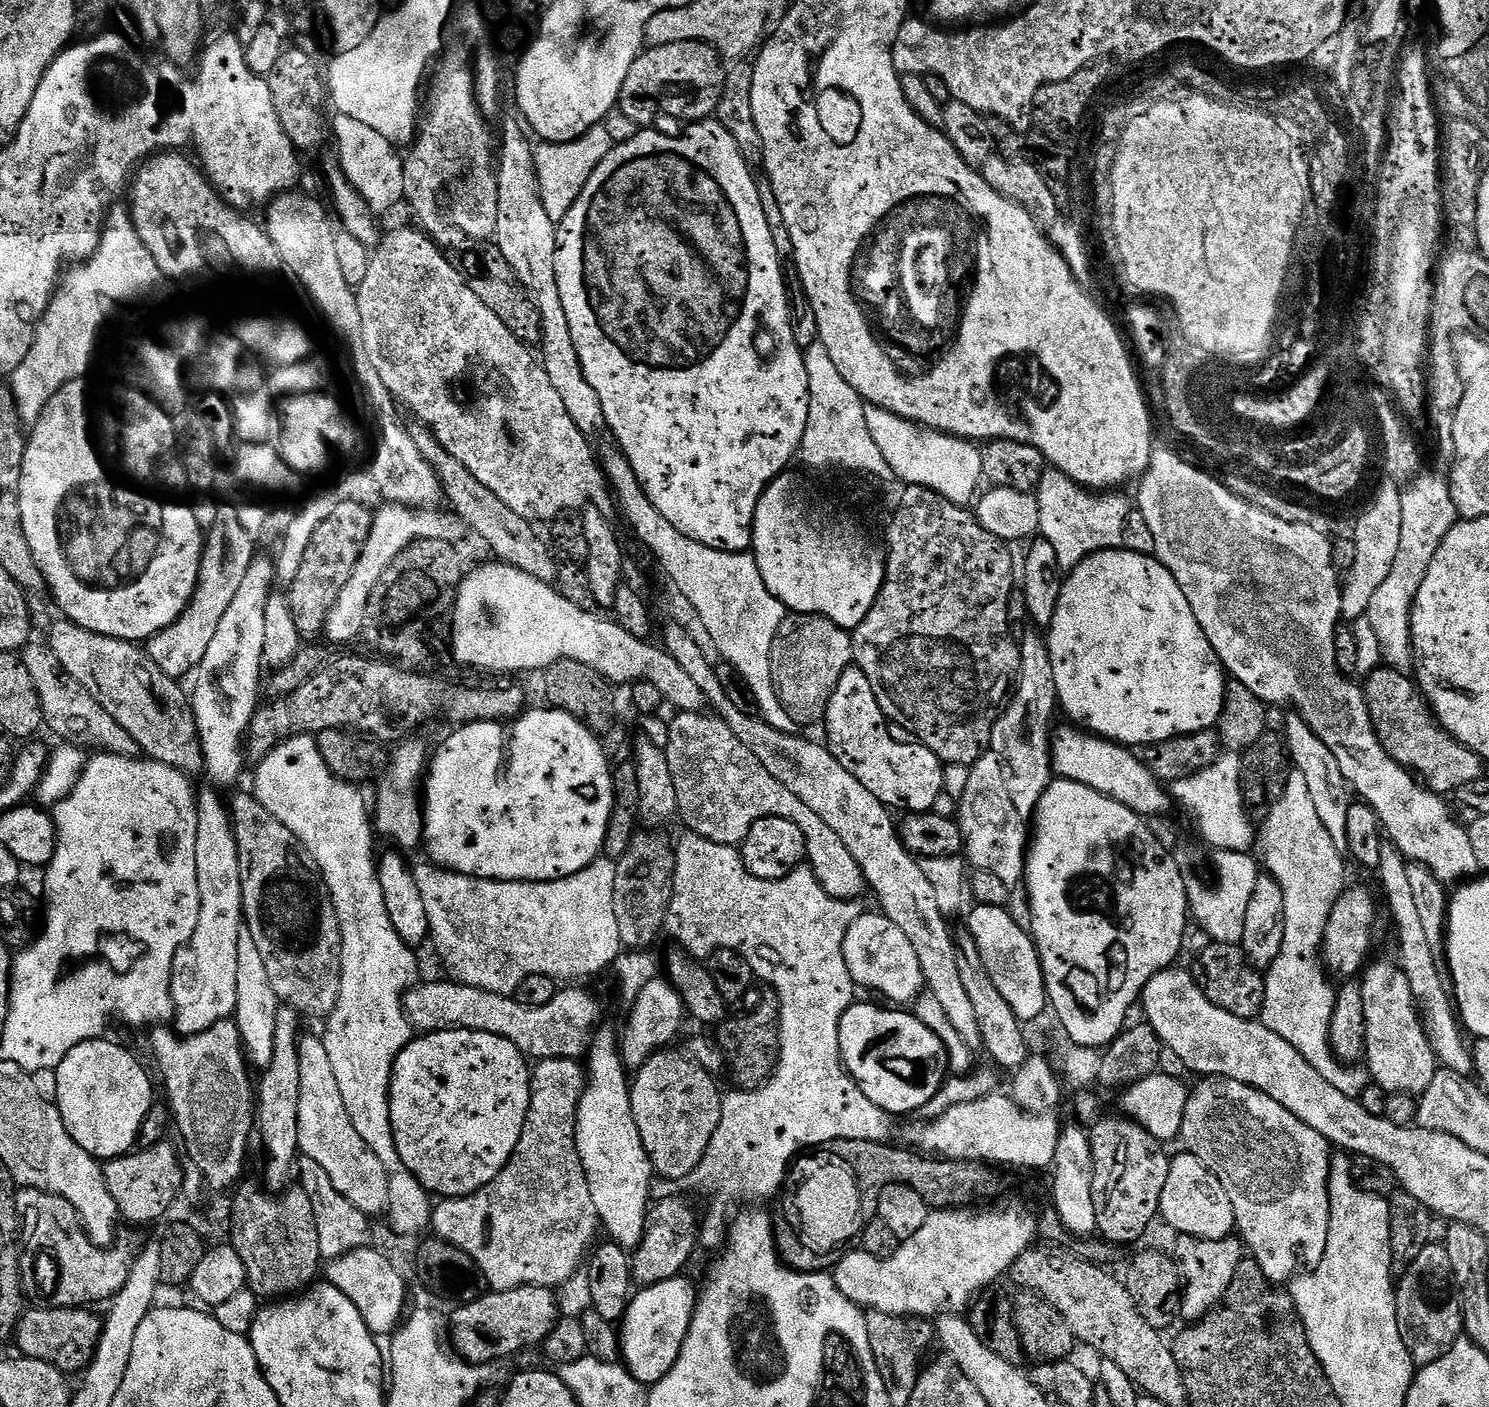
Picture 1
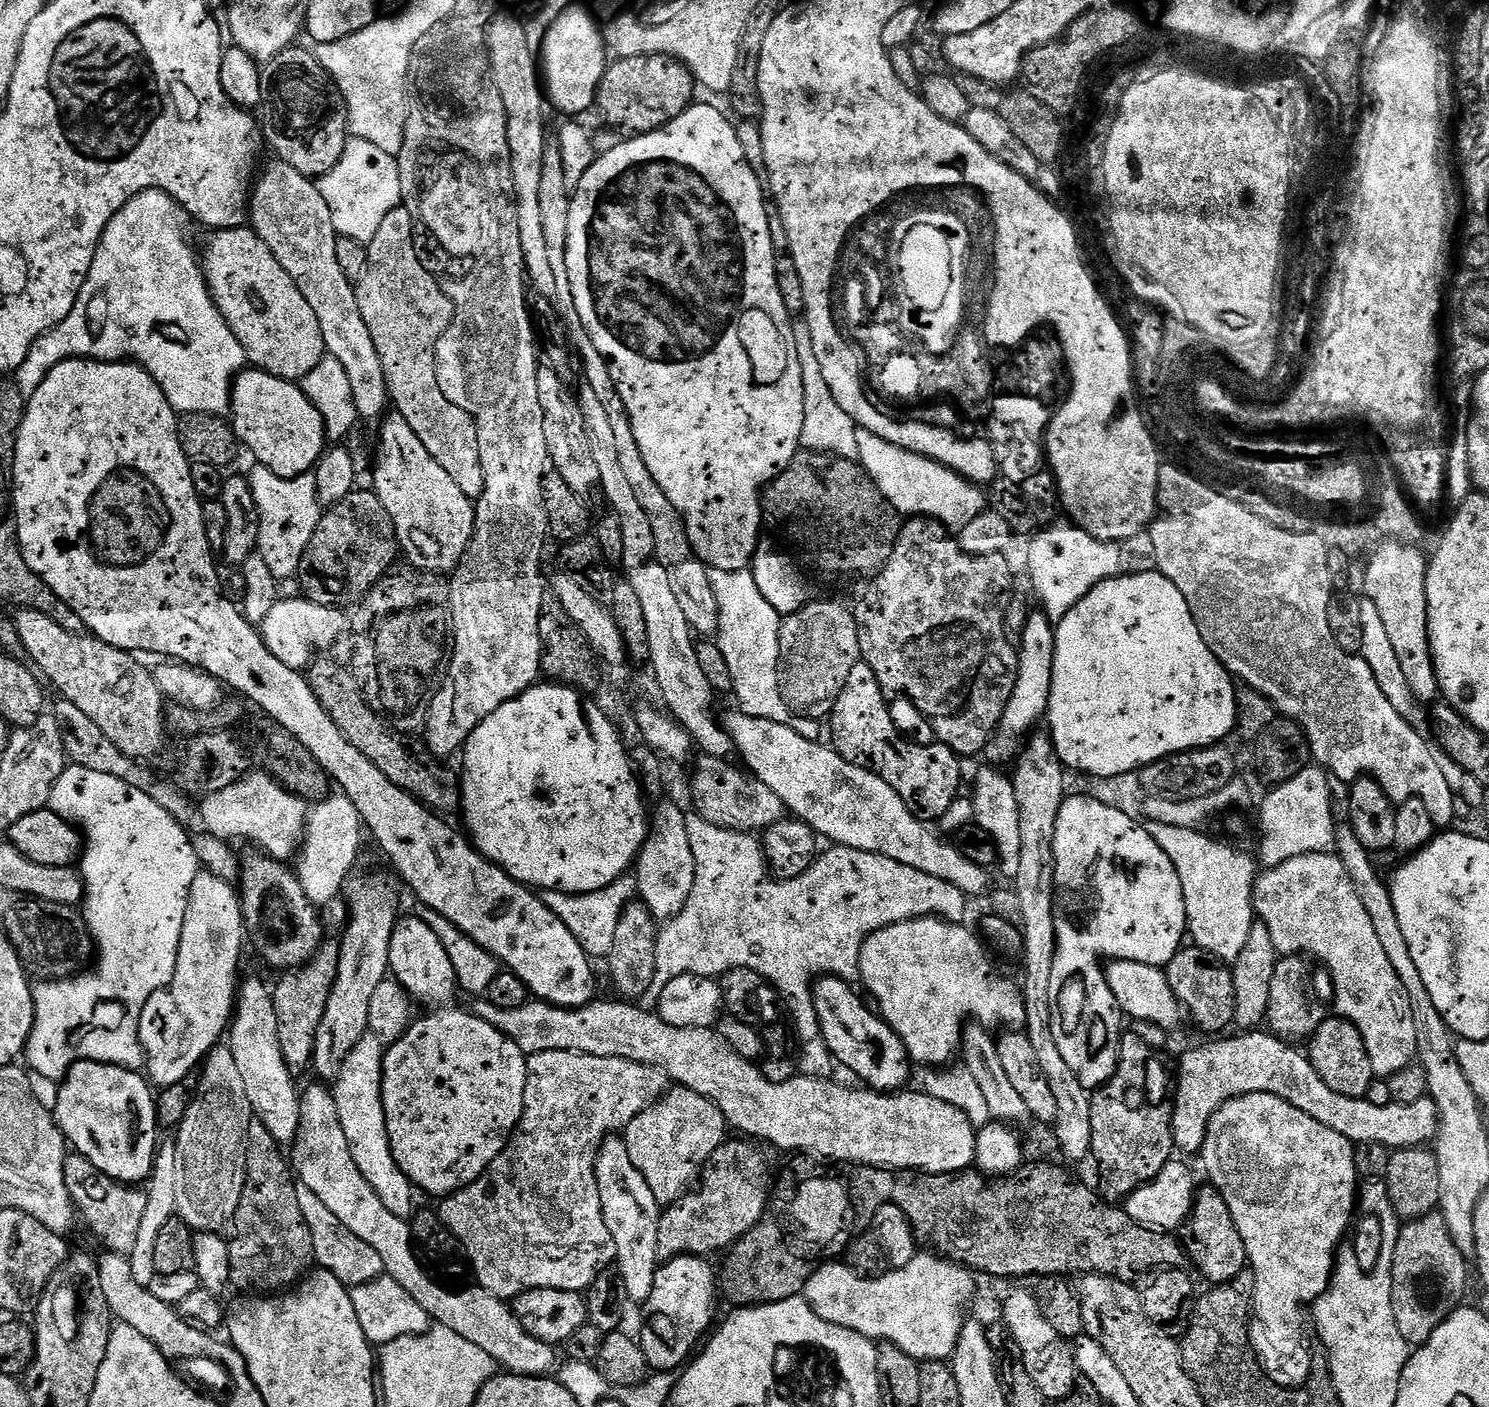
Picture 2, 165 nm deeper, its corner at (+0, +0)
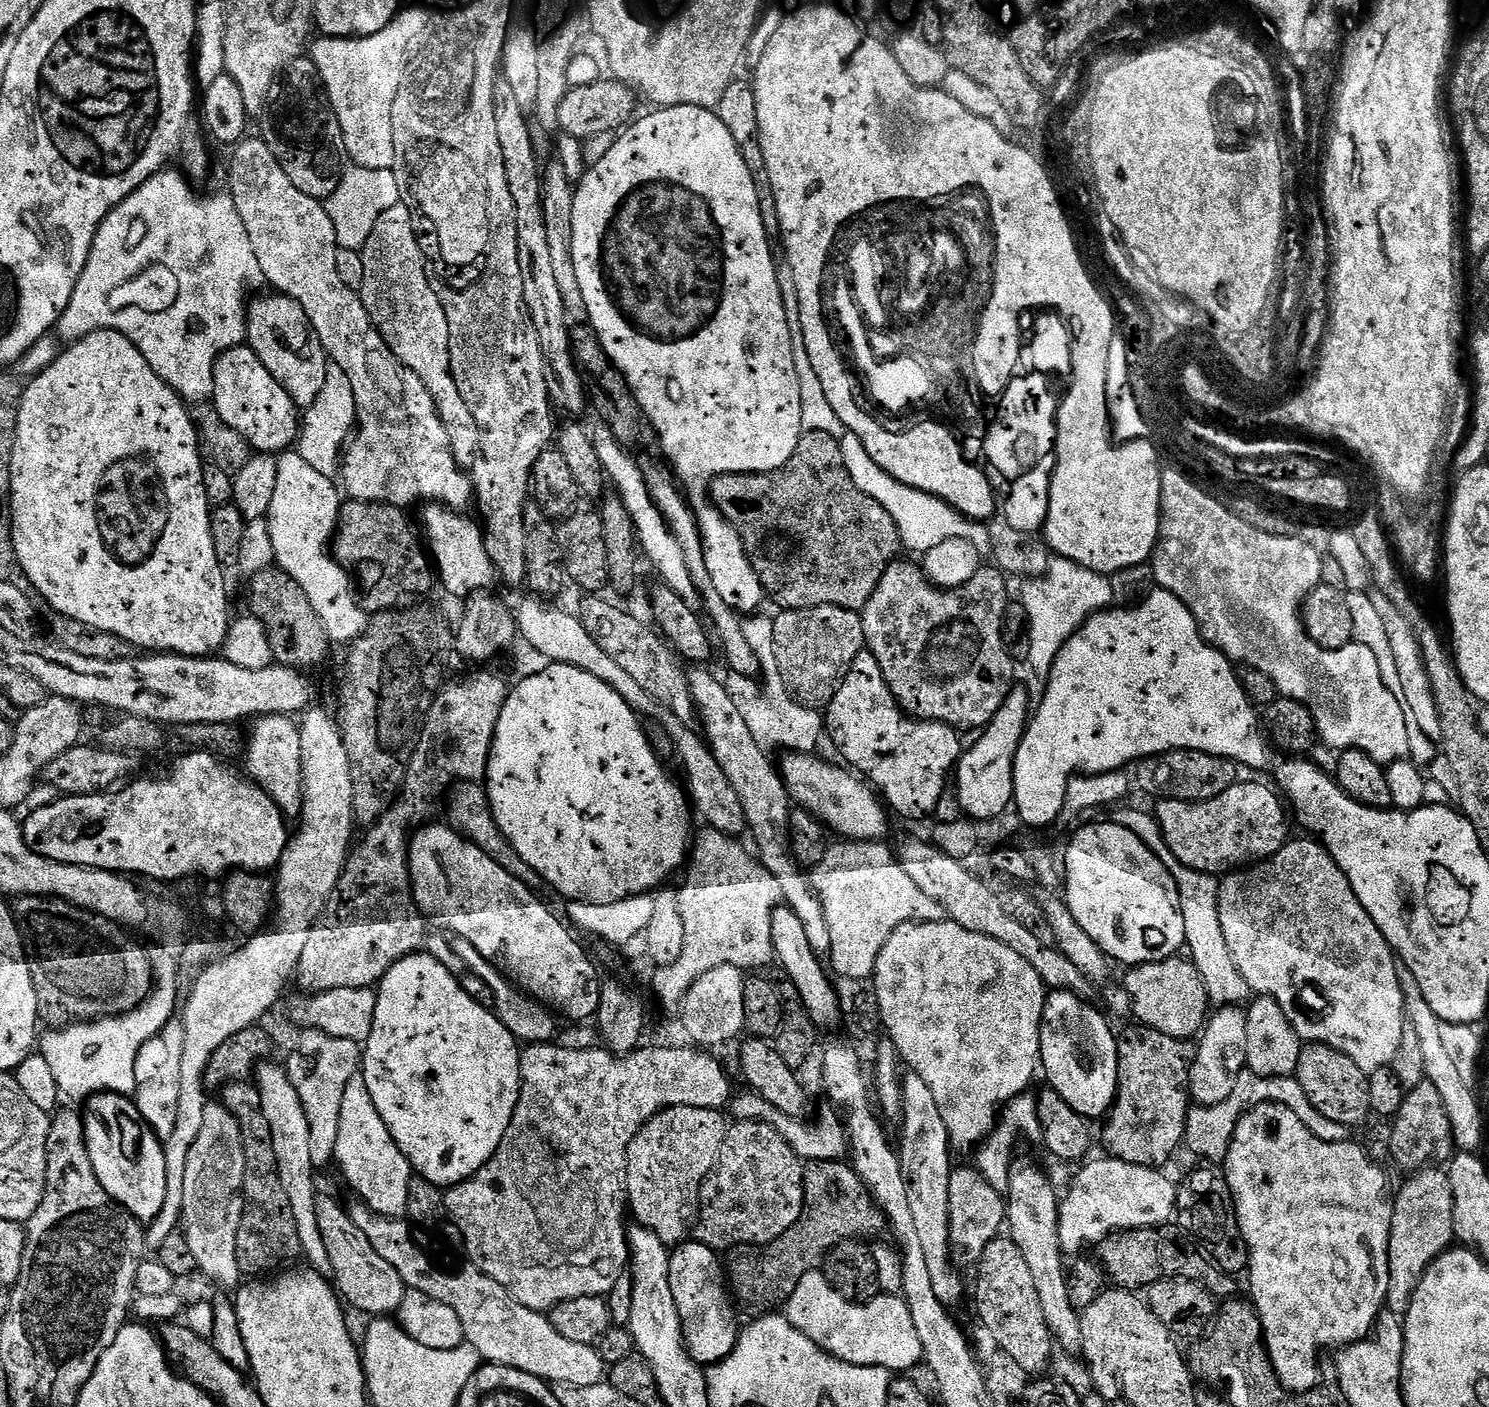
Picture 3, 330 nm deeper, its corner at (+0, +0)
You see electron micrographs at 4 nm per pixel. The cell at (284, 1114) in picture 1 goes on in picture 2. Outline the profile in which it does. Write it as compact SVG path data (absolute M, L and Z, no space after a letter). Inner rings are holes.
M325 941L321 949L301 968L291 969L272 990L274 1011L278 1021L278 1039L285 1062L295 1076L300 1076L313 1063L315 1040L331 991L334 988L340 960L337 941Z

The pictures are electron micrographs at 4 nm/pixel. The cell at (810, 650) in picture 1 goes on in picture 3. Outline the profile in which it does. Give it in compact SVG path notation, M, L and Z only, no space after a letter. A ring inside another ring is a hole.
M827 604L821 608L793 608L783 613L776 624L774 650L778 668L795 700L810 708L823 709L829 705L842 684L840 671L844 656L840 651L858 640L858 620L853 613Z

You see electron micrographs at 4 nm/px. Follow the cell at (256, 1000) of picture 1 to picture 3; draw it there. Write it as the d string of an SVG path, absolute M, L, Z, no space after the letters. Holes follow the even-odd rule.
M265 1062L257 1068L254 1074L254 1084L259 1094L259 1111L261 1119L270 1125L274 1154L277 1160L277 1170L282 1188L290 1201L291 1212L295 1220L299 1240L307 1265L315 1269L322 1277L332 1276L333 1268L330 1262L326 1244L321 1236L316 1218L315 1200L318 1189L314 1182L316 1165L313 1162L311 1150L311 1130L305 1114L304 1103L288 1076L287 1069L280 1063Z

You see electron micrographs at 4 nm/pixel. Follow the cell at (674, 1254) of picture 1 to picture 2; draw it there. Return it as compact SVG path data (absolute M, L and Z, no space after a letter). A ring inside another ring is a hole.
M732 1138L725 1139L718 1150L714 1150L711 1160L704 1163L704 1167L698 1177L698 1185L700 1189L689 1191L687 1194L675 1200L673 1204L667 1205L660 1213L660 1225L658 1226L658 1257L661 1261L673 1260L675 1256L703 1256L705 1258L711 1257L711 1252L723 1253L725 1250L732 1247L737 1240L740 1240L745 1234L750 1231L755 1224L760 1223L764 1218L764 1211L768 1208L768 1198L770 1195L770 1180L768 1184L768 1160L759 1152L755 1143L749 1142L744 1138L736 1138L740 1140L732 1140Z

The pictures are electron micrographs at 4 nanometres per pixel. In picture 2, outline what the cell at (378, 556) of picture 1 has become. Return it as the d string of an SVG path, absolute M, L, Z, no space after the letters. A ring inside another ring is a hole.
M307 597L279 599L260 625L264 644L280 662L296 671L307 669L317 650L332 647L338 638L347 631L348 621L337 607L328 608L324 604L314 603Z

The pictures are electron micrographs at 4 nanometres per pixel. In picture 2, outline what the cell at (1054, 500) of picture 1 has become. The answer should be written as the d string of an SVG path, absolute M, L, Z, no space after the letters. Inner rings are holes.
M1065 521L1060 524L1058 522L1053 523L1051 526L1037 531L1030 539L1029 567L1034 596L1036 600L1039 599L1042 602L1040 604L1041 609L1053 622L1059 622L1094 586L1110 577L1121 575L1119 567L1120 550L1117 543L1101 541L1096 536L1089 535L1084 528L1073 521Z

